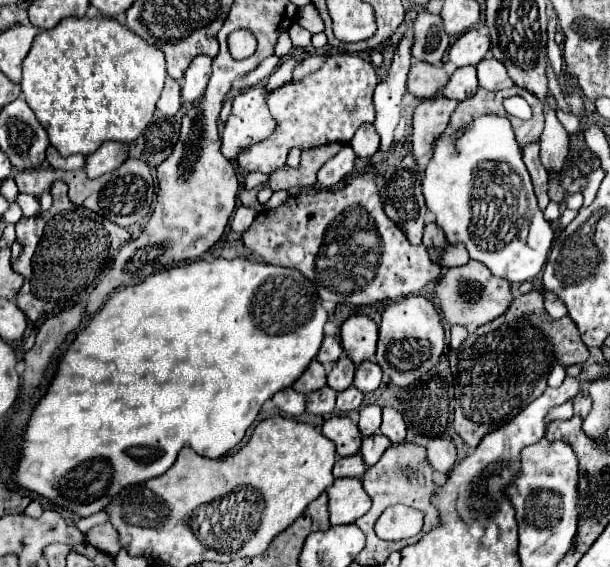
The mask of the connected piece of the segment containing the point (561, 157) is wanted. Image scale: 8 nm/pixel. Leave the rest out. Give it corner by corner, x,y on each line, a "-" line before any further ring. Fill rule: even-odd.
544,103
546,113
546,127
540,135
540,161
550,173
560,173
566,161
566,155
570,151
568,145
568,133
558,121
556,113

